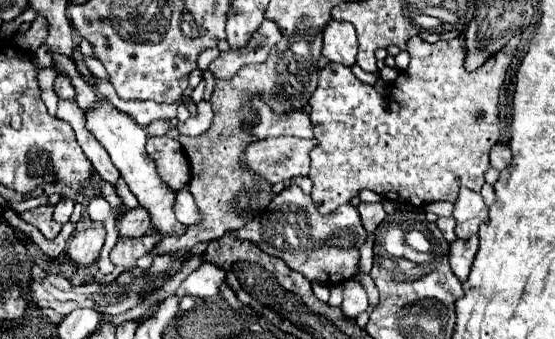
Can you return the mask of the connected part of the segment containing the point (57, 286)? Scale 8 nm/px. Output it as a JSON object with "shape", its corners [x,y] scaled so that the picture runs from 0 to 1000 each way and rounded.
{"shape":[[[305,749],[279,755],[279,767],[276,767],[276,779],[272,779],[268,796],[250,796],[250,791],[225,796],[204,832],[168,838],[168,844],[157,844],[157,838],[135,844],[117,814],[110,814],[110,808],[88,808],[77,791],[63,785],[63,796],[59,796],[59,832],[56,832],[59,867],[52,879],[56,879],[56,897],[74,903],[74,909],[92,909],[92,914],[106,920],[110,932],[121,932],[135,909],[168,909],[168,914],[178,914],[182,926],[196,926],[196,932],[222,926],[222,920],[236,914],[240,903],[247,903],[265,861],[272,867],[279,855],[286,855],[305,820],[312,820],[326,796],[326,785],[337,779],[337,767],[341,767],[341,755],[333,755],[333,761],[312,761]]]}

